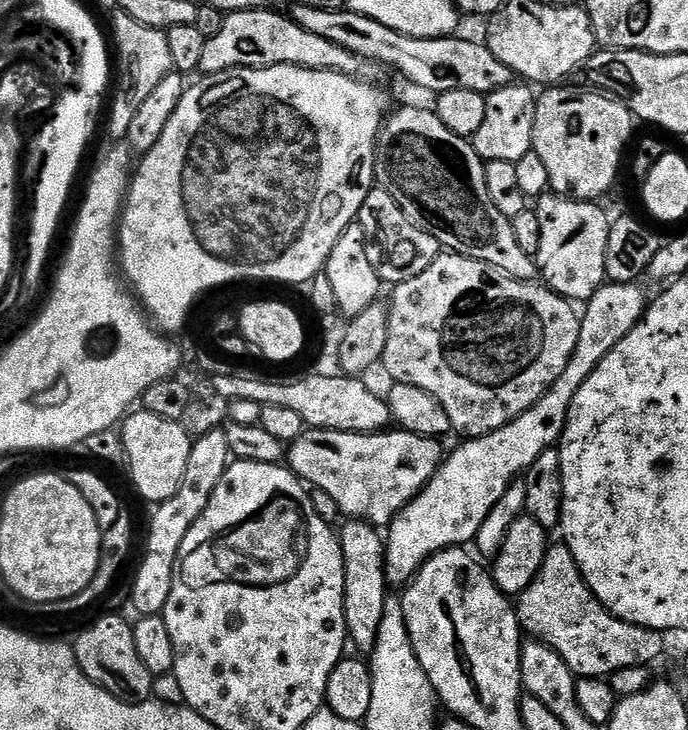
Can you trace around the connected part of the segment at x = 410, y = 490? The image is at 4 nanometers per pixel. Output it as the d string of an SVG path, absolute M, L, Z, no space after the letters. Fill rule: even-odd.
M305 430L287 449L286 464L305 485L326 490L345 517L387 526L434 478L446 459L439 439L399 430L354 434Z

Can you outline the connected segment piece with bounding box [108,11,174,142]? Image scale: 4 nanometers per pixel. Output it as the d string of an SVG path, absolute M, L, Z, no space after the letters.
M117 11L116 17L112 20L112 36L116 39L116 50L114 46L114 87L111 89L112 113L108 116L108 132L113 137L113 141L120 142L127 137L130 130L130 122L134 114L138 114L138 109L142 107L142 102L146 102L146 97L162 83L162 78L166 74L174 71L170 62L170 45L166 43L166 32L159 32L150 26L142 26L142 22L134 22L125 12Z

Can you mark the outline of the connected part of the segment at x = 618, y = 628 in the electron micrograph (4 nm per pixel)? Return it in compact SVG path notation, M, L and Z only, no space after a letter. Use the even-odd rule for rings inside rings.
M563 542L549 547L546 558L542 558L542 570L538 570L534 582L518 597L515 610L521 629L531 639L550 646L577 678L611 678L618 670L626 670L626 666L648 668L664 656L661 633L653 628L634 626L610 614L610 610L594 598L578 570L578 562L574 562L574 554L570 554Z

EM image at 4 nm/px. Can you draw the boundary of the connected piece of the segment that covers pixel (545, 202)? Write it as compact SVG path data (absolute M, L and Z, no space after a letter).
M545 194L535 201L534 210L542 226L542 243L534 258L536 266L543 283L565 300L586 302L606 283L606 242L610 216L600 206L596 202L555 194Z

